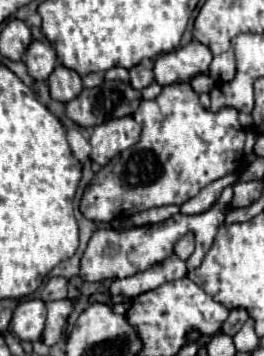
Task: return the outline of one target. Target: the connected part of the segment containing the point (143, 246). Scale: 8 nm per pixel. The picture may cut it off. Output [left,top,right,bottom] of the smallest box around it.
[80,186,233,282]

